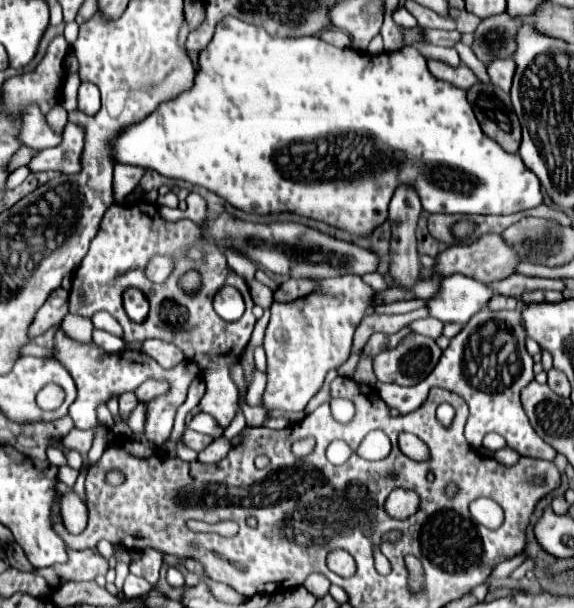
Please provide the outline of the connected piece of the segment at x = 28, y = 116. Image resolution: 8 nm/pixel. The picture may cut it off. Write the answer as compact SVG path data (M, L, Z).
M28 105L24 109L24 117L22 117L22 135L24 145L34 147L34 149L46 149L46 147L56 147L62 141L62 135L56 135L48 123L46 117L42 115L42 111L36 105Z

